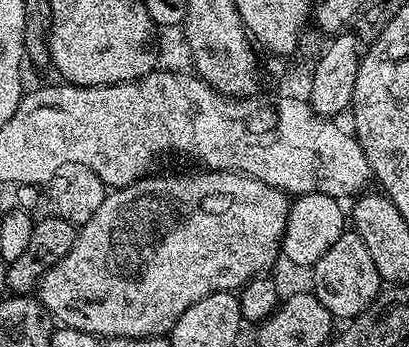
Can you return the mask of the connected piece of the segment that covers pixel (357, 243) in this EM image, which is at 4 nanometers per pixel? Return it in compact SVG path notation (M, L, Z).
M353 229L344 230L337 241L333 241L333 249L325 253L313 268L315 287L313 294L329 309L336 320L346 321L360 315L374 301L381 290L381 280L377 273L377 265L373 265L373 257L369 257L369 249L365 249L365 241Z

